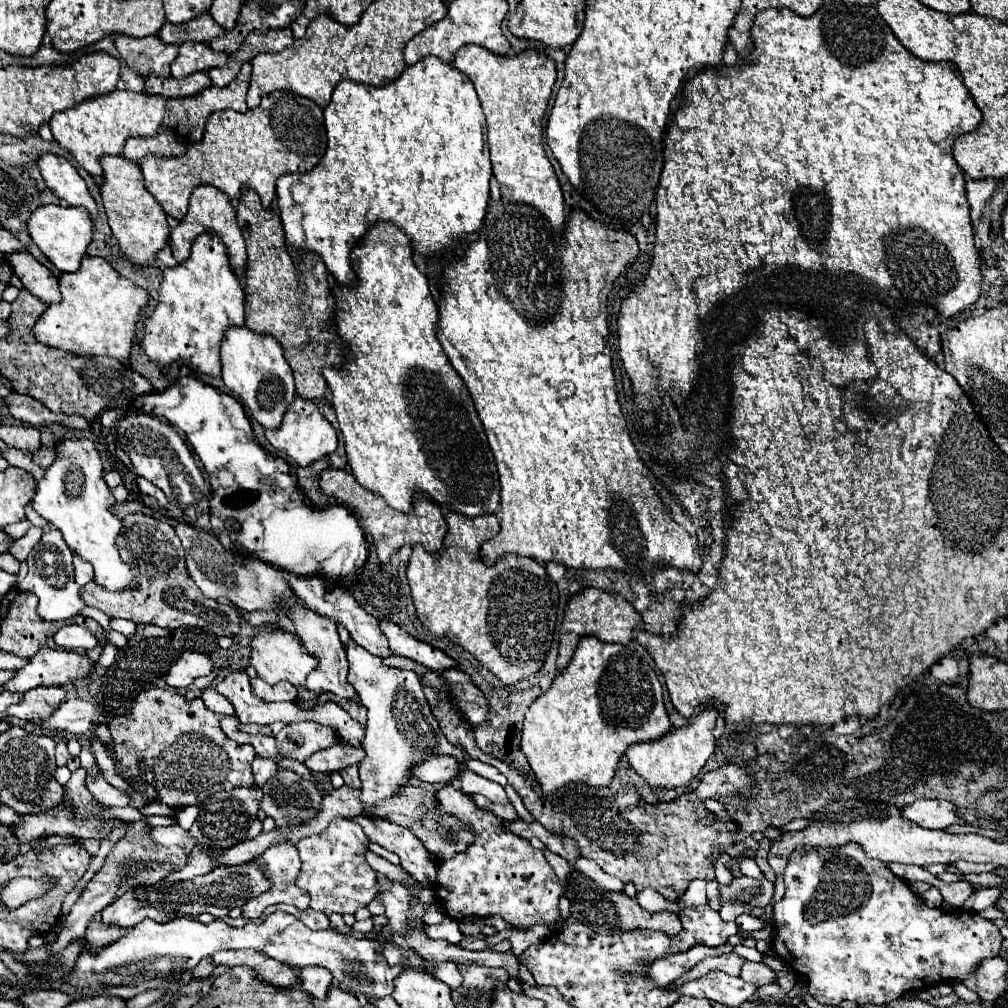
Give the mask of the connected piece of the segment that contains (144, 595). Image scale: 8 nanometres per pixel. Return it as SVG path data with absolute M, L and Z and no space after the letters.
M132 513L124 519L124 527L118 535L118 547L122 559L132 567L140 581L138 591L110 593L96 583L84 585L82 599L86 605L104 611L108 617L122 617L134 623L150 623L156 627L204 627L218 637L236 637L240 631L240 615L234 607L218 605L214 599L202 595L186 571L186 555L182 543L166 521Z

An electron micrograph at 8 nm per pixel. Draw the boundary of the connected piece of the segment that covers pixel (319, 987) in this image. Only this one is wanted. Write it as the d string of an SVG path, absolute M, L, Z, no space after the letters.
M306 967L306 969L300 969L300 983L302 983L302 989L308 991L312 997L316 999L324 999L328 995L328 989L332 985L332 975L322 969L322 967Z

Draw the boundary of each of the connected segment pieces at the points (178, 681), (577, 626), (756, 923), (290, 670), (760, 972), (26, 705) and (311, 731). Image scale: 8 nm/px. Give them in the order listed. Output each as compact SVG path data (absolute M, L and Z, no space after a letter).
M184 653L166 675L166 683L174 689L188 689L196 677L206 677L214 669L214 663L208 655L202 653Z
M586 589L580 591L578 595L574 595L564 609L564 619L560 625L560 643L558 643L558 667L566 667L570 657L576 651L576 645L580 641L580 637L584 635L598 635L598 639L602 639L604 643L622 643L628 645L632 639L632 631L634 627L642 621L642 617L634 611L634 607L630 603L626 603L626 599L622 595L614 595L614 593L606 593L606 591L596 591L596 589Z
M740 915L736 919L736 925L742 929L742 931L758 931L766 925L766 921L762 917L754 917L754 915Z
M260 631L252 641L252 659L250 665L256 669L258 677L264 679L270 685L276 685L278 681L288 681L294 687L306 687L306 677L316 667L316 659L308 653L304 653L304 647L296 639L296 635L288 631Z
M746 961L742 965L742 973L740 977L748 983L754 983L756 987L762 987L762 985L768 985L768 983L776 983L776 973L766 967L764 963L752 963L752 961Z
M50 685L50 687L36 687L24 693L24 701L18 705L12 705L8 709L8 715L30 721L34 715L38 719L46 719L46 715L52 715L62 703L66 701L66 691L62 687Z
M312 721L288 723L276 735L278 753L296 761L306 761L312 753L332 747L336 741L338 737L330 727L322 727Z

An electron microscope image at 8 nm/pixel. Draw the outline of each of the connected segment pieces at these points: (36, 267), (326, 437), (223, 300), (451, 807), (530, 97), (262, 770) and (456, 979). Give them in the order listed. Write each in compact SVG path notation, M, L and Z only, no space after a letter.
M12 253L2 257L8 259L8 263L12 265L14 273L20 277L26 291L42 299L42 303L46 305L60 303L58 279L44 265L40 265L30 253Z
M300 395L294 397L294 403L286 409L286 417L282 419L282 425L274 431L266 431L266 439L274 449L280 453L286 453L290 459L294 459L300 467L310 465L312 461L330 455L338 447L338 437L334 427L326 421L326 417L320 413L320 407L312 399L304 399Z
M208 231L194 241L190 257L184 263L164 269L162 285L158 291L158 305L150 317L142 319L140 341L146 355L160 365L170 365L172 361L186 359L206 375L220 375L220 341L224 337L224 331L232 325L244 325L244 289L230 267L226 245L216 233Z
M444 785L434 797L442 813L458 817L474 835L474 843L460 853L460 861L450 857L440 863L440 905L448 917L460 921L466 917L500 915L510 925L524 929L548 925L560 917L558 899L562 895L562 883L542 851L534 849L526 839L506 831L500 817L478 809L468 795L452 785Z
M466 45L456 51L454 65L462 73L470 75L470 81L482 101L492 171L500 183L502 197L536 207L548 217L554 229L562 229L566 219L562 189L542 145L542 117L556 81L556 63L548 55L534 49L506 57L494 55L478 45Z
M254 759L252 763L252 773L254 773L254 785L264 787L268 783L268 779L272 779L276 775L278 767L272 759Z
M424 961L424 967L426 967L426 971L430 971L430 975L434 975L442 983L446 983L450 989L462 985L462 975L460 975L456 963L438 963L438 965L434 965L434 963Z

